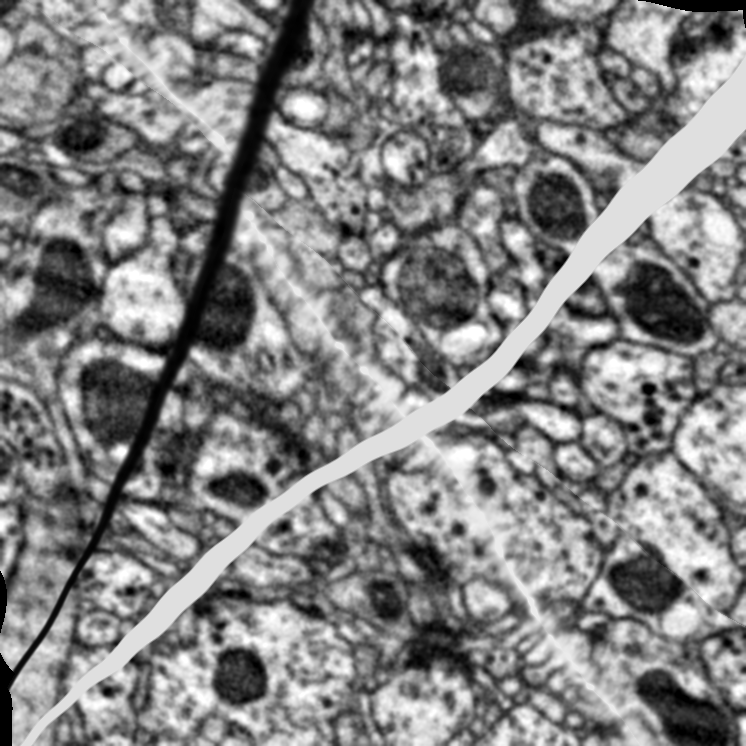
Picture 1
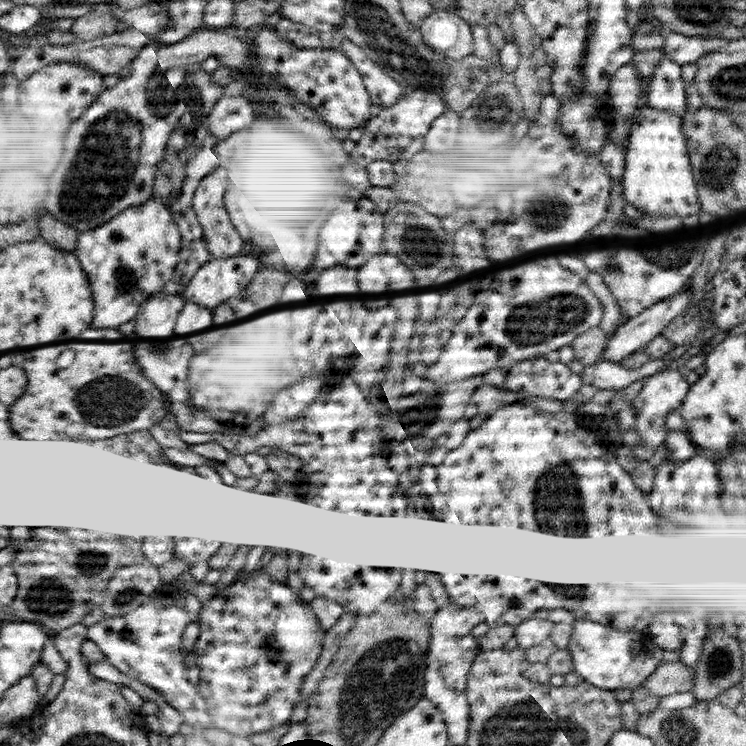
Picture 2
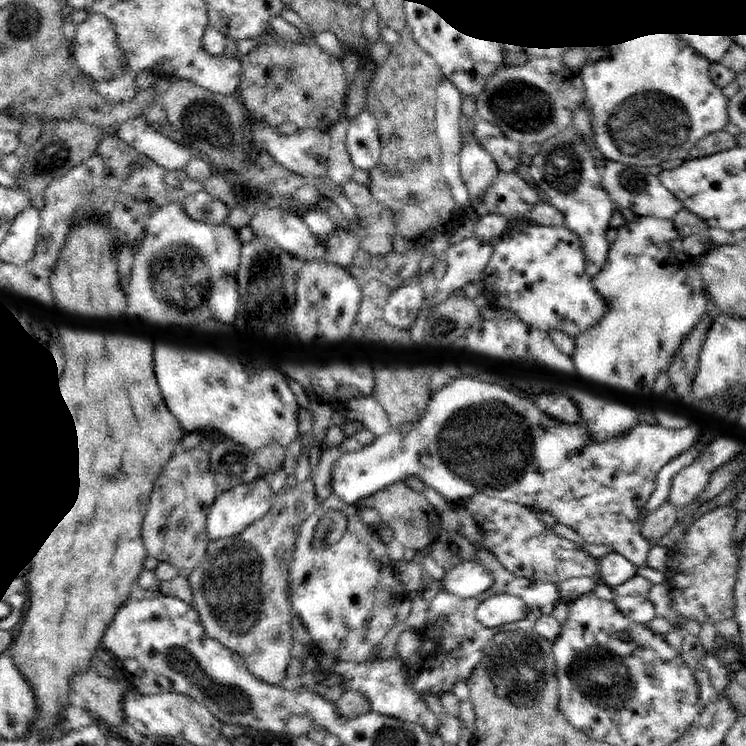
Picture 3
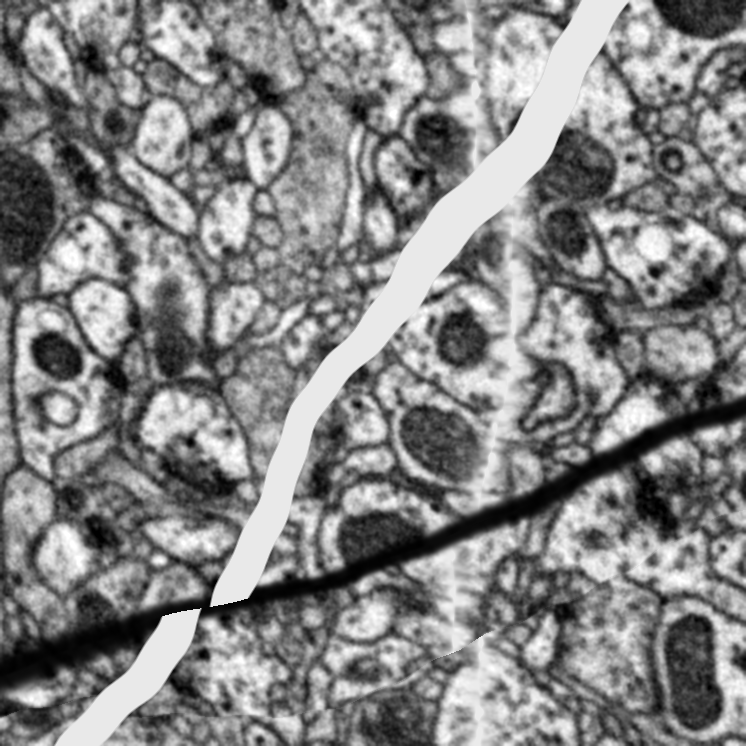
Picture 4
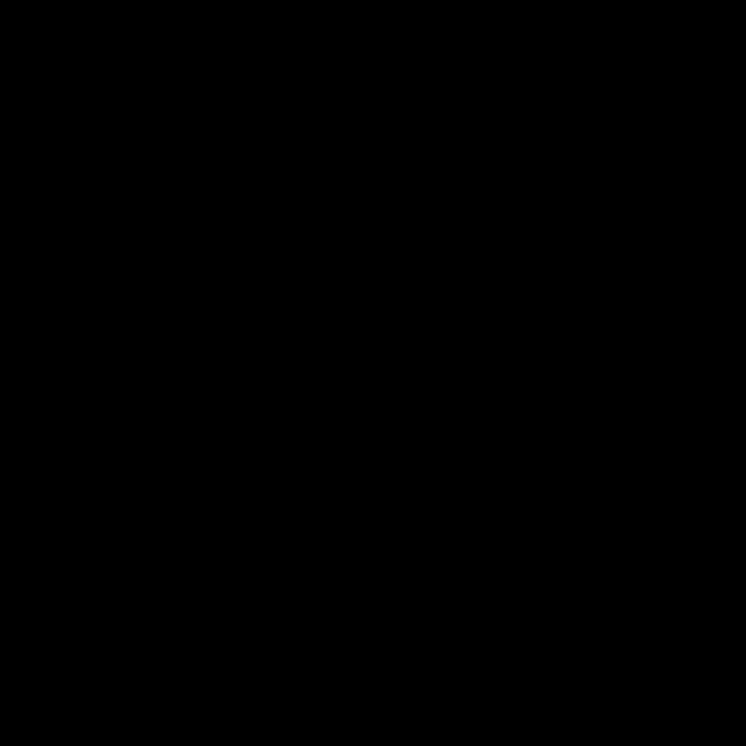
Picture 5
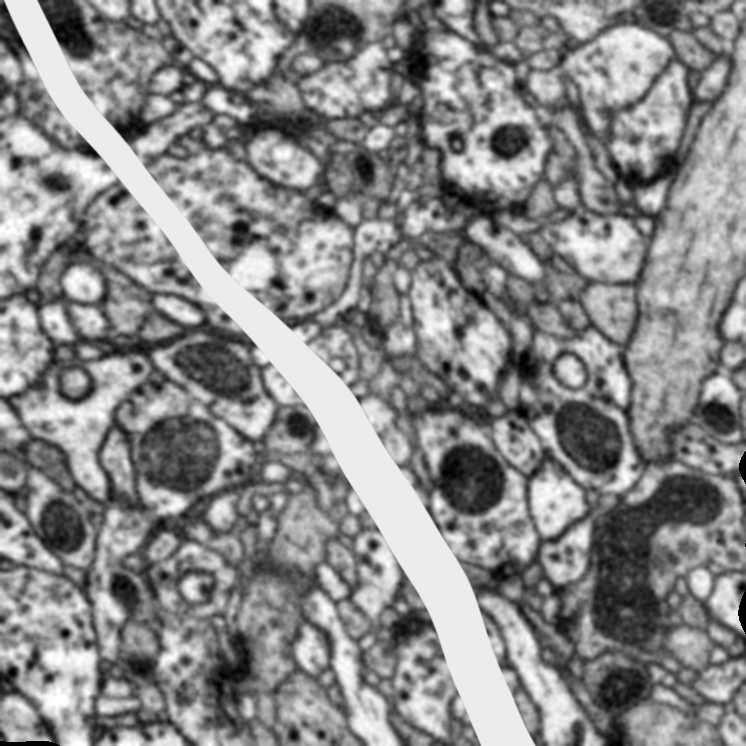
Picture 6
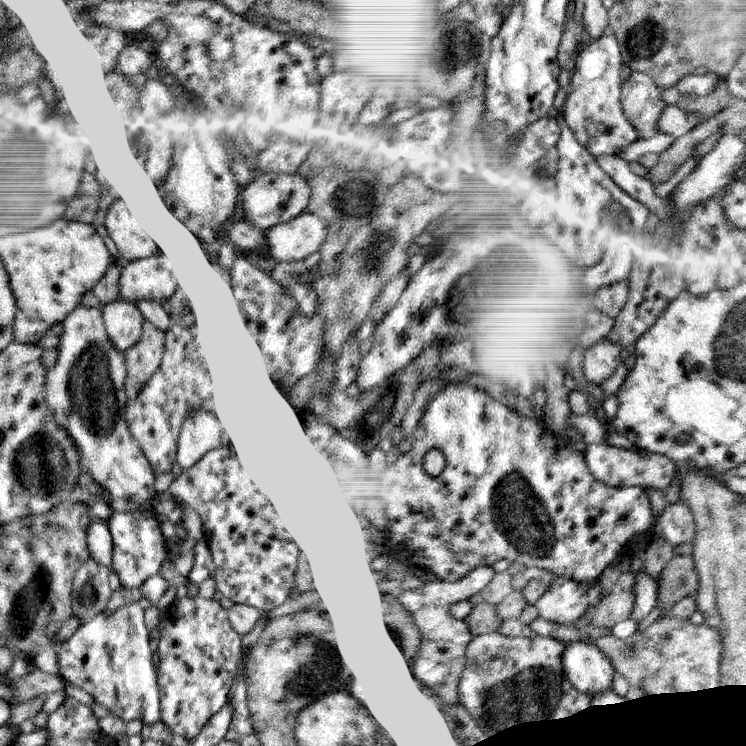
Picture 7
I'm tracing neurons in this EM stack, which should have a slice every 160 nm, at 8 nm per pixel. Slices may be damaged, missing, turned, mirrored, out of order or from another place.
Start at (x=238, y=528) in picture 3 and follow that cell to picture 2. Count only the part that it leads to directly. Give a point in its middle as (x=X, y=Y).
(x=662, y=393)

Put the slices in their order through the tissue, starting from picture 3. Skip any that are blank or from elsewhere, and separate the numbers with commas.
3, 4, 6, 1, 2, 7

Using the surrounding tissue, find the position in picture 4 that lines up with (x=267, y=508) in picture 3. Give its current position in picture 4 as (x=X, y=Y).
(x=114, y=556)

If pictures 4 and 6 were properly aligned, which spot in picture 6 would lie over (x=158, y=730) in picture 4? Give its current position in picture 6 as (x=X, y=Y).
(x=566, y=19)

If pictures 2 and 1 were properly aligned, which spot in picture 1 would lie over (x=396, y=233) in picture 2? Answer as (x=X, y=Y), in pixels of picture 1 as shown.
(x=363, y=336)

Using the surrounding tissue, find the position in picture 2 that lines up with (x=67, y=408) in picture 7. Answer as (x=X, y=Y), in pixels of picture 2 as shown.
(x=136, y=365)

